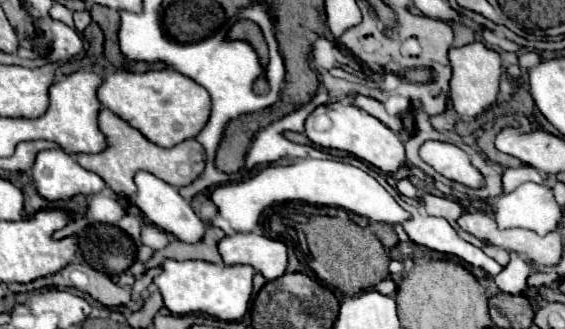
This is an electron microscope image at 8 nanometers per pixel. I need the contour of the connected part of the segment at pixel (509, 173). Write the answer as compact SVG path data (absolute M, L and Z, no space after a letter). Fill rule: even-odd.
M518 166L518 168L504 168L502 172L502 190L512 192L514 188L518 188L524 182L536 182L536 184L544 184L544 176L532 168L532 166Z

